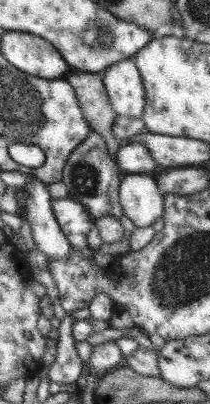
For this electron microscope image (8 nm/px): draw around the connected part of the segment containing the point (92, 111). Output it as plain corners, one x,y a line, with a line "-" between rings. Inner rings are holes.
82,72
82,74
70,74
65,80
74,87
81,111
90,128
103,136
108,152
118,164
117,152
121,147
121,142
112,132
113,122
117,114
106,94
103,75
101,73

